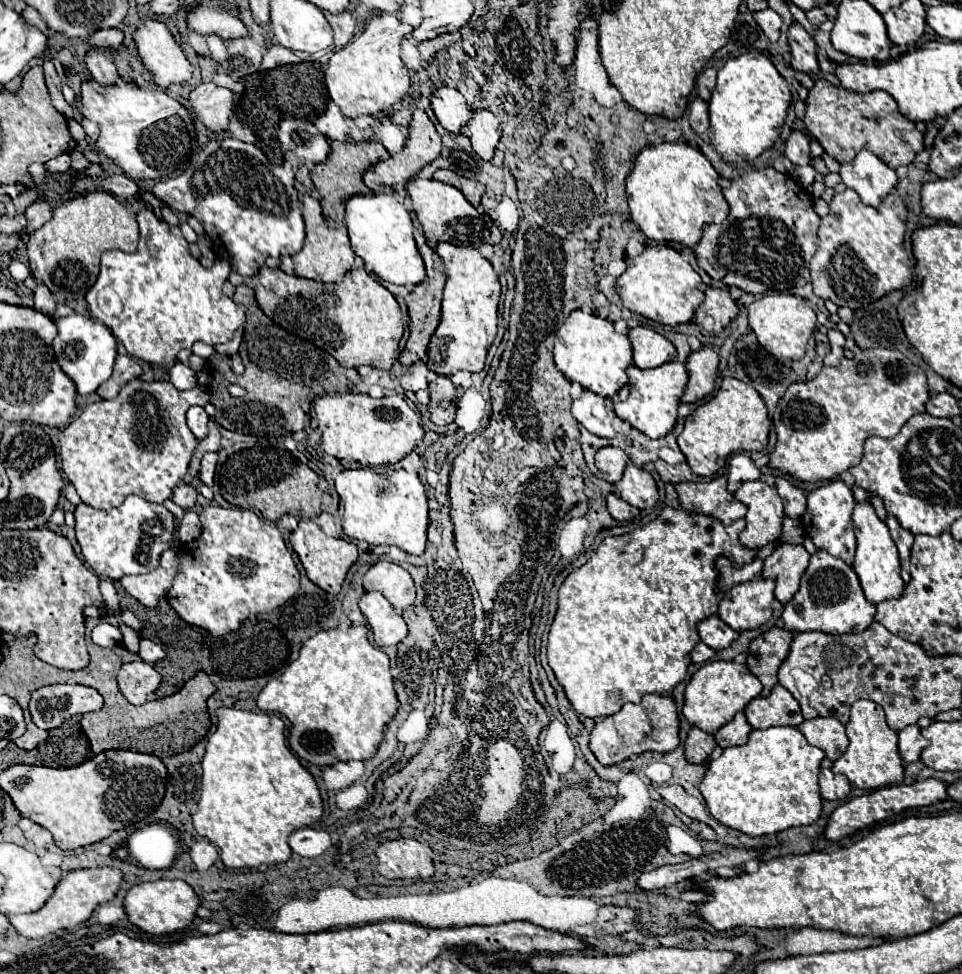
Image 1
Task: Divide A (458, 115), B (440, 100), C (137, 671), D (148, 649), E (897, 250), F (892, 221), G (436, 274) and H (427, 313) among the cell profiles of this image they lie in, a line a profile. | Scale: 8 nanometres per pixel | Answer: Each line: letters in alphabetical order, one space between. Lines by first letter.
A B
C
D
E F
G H

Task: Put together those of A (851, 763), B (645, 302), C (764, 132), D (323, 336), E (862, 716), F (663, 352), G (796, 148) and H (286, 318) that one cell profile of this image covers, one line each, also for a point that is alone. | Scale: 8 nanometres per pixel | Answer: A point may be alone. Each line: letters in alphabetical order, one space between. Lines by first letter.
A E
B
C
D H
F
G

